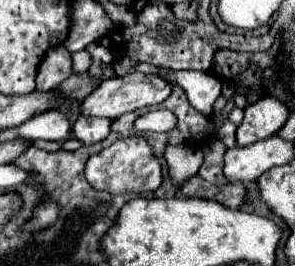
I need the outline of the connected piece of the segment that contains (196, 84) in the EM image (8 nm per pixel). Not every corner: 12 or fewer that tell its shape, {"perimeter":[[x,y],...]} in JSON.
{"perimeter":[[203,70],[175,72],[199,112],[213,114],[221,80]]}

